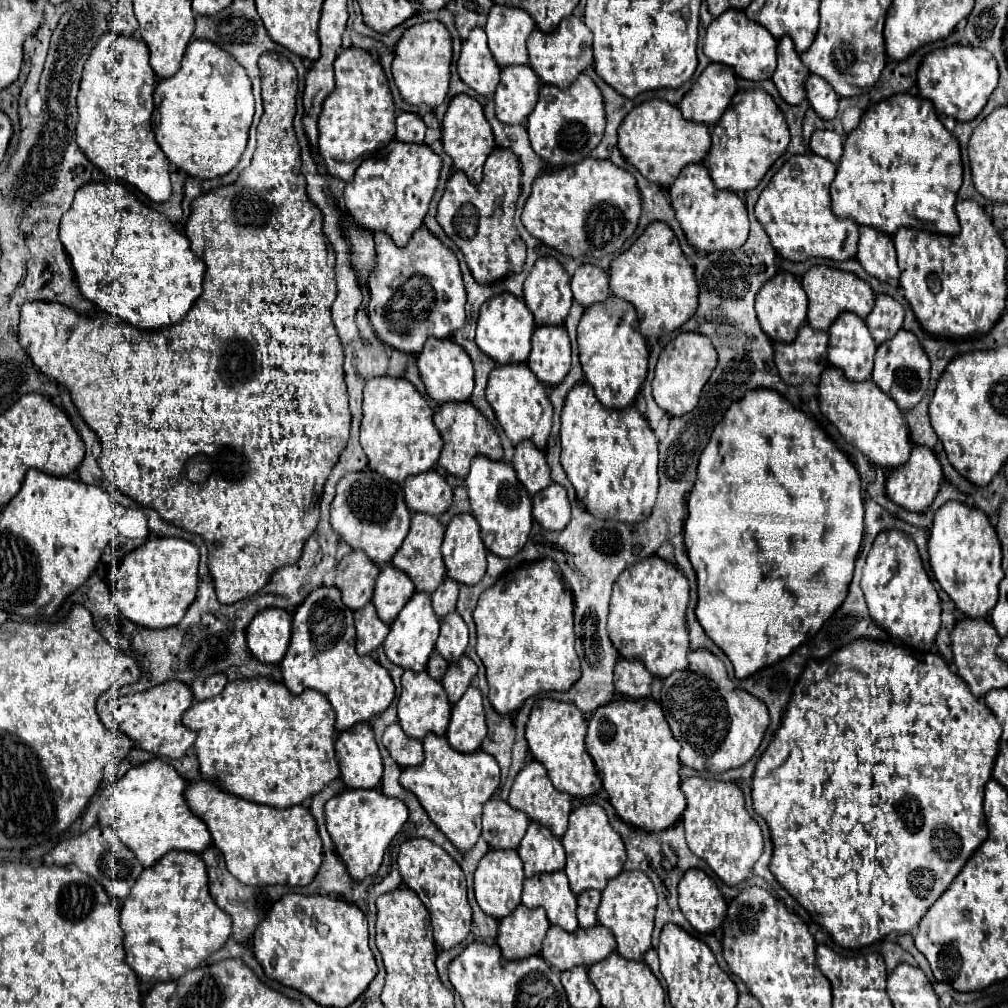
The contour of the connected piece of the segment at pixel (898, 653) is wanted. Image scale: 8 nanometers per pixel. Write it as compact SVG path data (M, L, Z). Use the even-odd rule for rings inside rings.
M856 639L822 661L810 661L800 675L780 729L766 753L756 763L752 781L754 811L768 823L774 843L770 869L778 883L798 899L810 917L826 927L834 941L846 949L860 949L884 939L888 933L910 933L918 927L922 915L948 889L968 857L986 841L988 827L982 811L984 785L992 777L992 765L998 755L1002 727L992 711L976 699L966 683L948 667L936 651L918 651L914 647L892 645L888 641Z

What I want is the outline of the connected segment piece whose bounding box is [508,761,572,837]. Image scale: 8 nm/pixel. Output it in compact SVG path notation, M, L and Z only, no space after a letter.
M530 761L528 765L522 767L522 771L516 775L512 789L510 789L510 797L508 797L508 805L524 811L532 821L542 823L546 829L550 829L556 837L562 837L566 833L568 827L568 815L572 811L572 797L566 793L560 793L552 787L550 779L546 777L546 769L542 767L542 763L538 761Z

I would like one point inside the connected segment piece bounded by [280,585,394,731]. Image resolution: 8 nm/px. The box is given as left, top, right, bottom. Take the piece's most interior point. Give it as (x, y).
(321, 655)

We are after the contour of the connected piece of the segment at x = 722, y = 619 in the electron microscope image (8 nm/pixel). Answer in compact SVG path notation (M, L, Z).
M754 389L744 395L742 401L730 405L724 419L716 425L702 457L698 463L696 483L690 491L688 499L688 519L684 523L684 543L690 563L698 575L698 605L696 617L706 631L706 635L724 651L724 655L734 665L736 679L744 679L758 669L782 661L788 657L796 647L806 643L808 635L815 635L822 627L822 623L842 605L848 585L854 573L854 561L858 557L864 533L864 497L858 479L856 467L850 459L834 445L834 441L818 427L814 419L804 415L802 411L794 409L784 395L770 389Z

